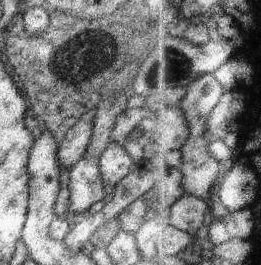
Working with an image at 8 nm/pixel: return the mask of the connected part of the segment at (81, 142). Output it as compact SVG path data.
M88 114L79 121L68 133L65 135L63 141L59 142L59 149L57 149L57 159L59 164L65 169L70 169L83 157L89 147L89 141L93 137L94 115Z

